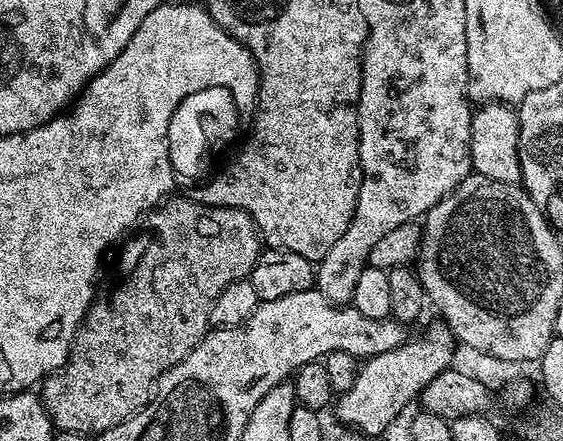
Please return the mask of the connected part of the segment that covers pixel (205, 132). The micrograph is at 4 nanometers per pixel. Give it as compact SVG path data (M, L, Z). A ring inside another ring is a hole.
M222 85L203 88L180 101L168 124L169 158L174 174L180 180L204 178L208 174L209 157L234 141L239 129L239 112L230 89Z

